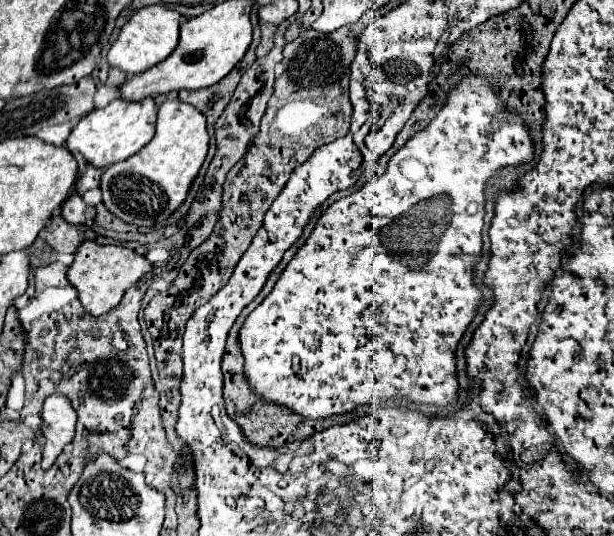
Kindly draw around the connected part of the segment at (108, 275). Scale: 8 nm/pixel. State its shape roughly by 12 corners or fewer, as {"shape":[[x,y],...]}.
{"shape":[[84,240],[66,278],[92,316],[110,312],[152,264]]}

